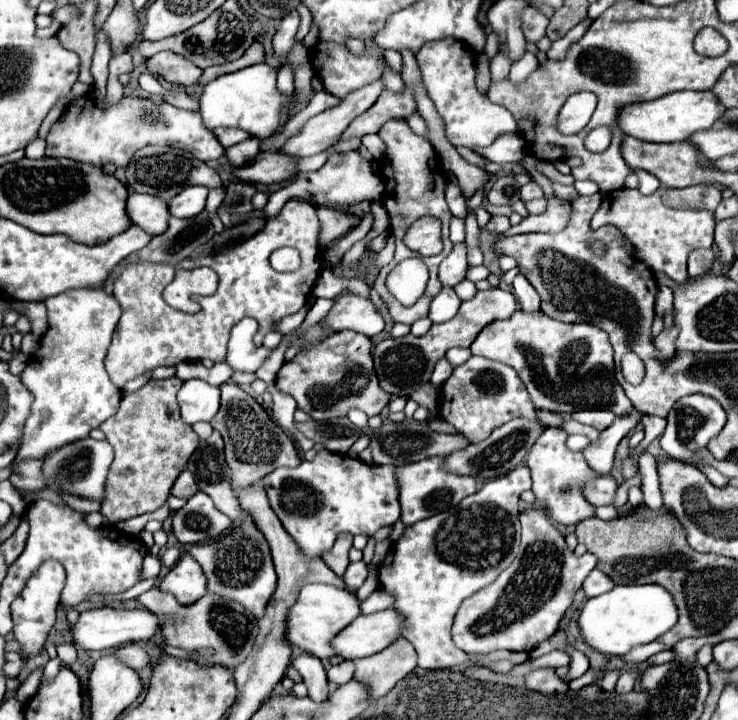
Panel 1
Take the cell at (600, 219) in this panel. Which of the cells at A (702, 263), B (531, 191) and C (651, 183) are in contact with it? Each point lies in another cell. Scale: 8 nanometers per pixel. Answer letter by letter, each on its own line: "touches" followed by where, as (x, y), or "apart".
A: touches (687, 260)
B: apart
C: touches (647, 194)

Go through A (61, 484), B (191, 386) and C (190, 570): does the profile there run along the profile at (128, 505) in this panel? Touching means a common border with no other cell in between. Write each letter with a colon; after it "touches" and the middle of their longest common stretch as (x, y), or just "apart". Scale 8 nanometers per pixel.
A: touches (108, 467)
B: touches (179, 407)
C: apart

